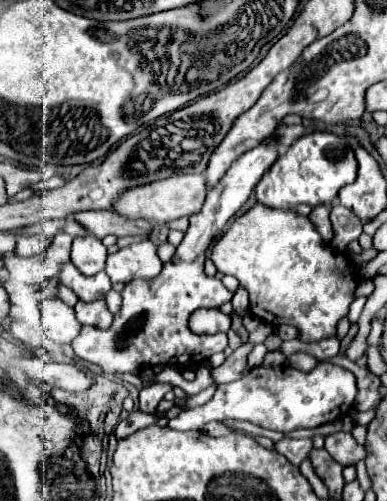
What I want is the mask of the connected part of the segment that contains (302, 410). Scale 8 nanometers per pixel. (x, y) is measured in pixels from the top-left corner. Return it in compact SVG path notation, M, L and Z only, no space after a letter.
M321 362L311 372L301 372L291 366L259 366L251 368L243 378L217 386L213 398L197 408L183 408L183 412L169 420L169 426L173 430L203 430L207 422L213 420L249 420L257 426L289 432L297 428L317 428L325 422L335 420L337 416L345 416L355 402L357 394L357 382L355 376L329 362Z

